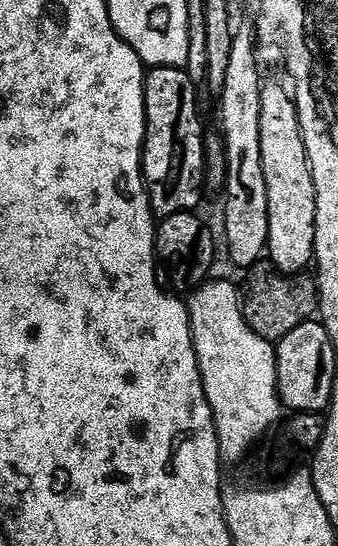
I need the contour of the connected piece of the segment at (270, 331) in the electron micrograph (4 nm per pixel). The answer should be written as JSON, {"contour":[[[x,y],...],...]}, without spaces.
{"contour":[[[253,266],[247,269],[248,276],[242,283],[240,293],[240,309],[250,330],[264,340],[279,342],[294,330],[294,326],[305,324],[318,312],[318,289],[311,275],[297,274],[285,276],[271,266]]]}

